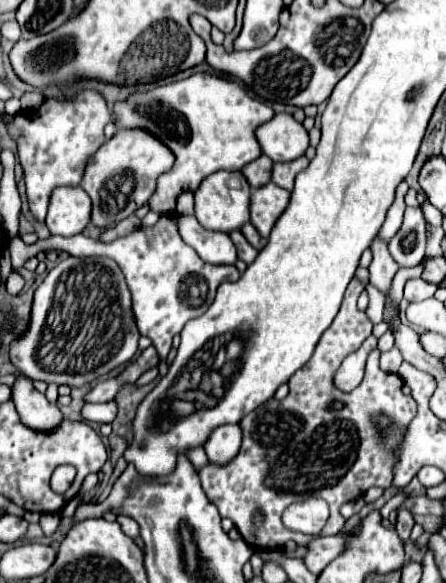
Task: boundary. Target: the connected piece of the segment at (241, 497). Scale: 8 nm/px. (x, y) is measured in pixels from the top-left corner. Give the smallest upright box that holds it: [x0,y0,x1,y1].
[199,279,417,549]

